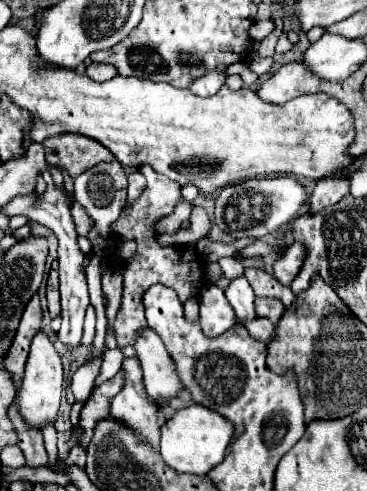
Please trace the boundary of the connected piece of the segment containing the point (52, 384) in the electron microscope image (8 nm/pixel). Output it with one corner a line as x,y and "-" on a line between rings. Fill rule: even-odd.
39,332
33,338
31,352
29,352
29,358
27,358
27,366
25,366
25,376
21,380
21,390
19,390
19,396
17,396
17,410
19,410
21,418
25,420
25,424
29,424
31,428
37,428
37,430
43,430
45,426
55,424
57,416
59,416
61,392
63,392
61,358
55,352
49,338
43,332

